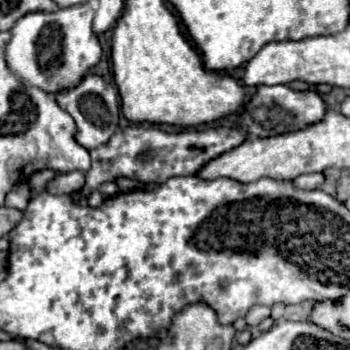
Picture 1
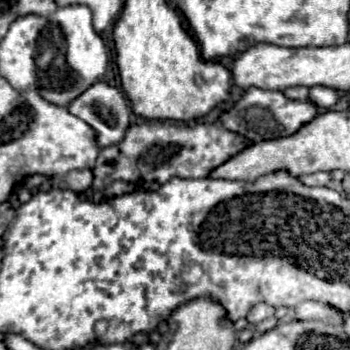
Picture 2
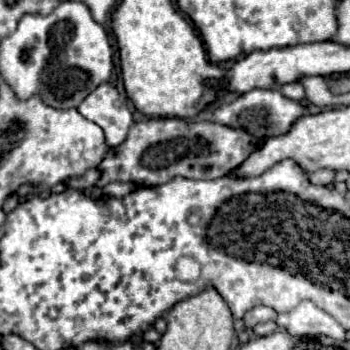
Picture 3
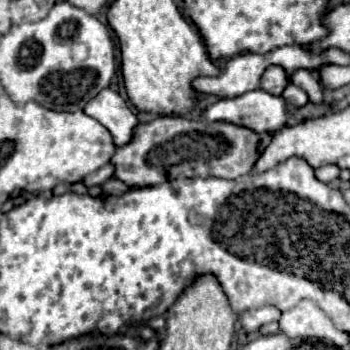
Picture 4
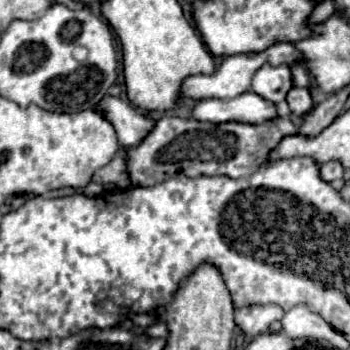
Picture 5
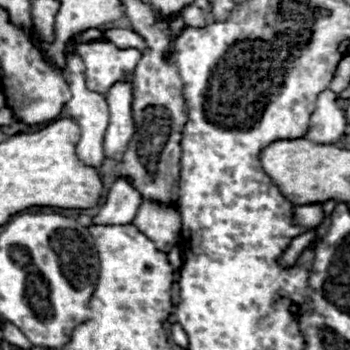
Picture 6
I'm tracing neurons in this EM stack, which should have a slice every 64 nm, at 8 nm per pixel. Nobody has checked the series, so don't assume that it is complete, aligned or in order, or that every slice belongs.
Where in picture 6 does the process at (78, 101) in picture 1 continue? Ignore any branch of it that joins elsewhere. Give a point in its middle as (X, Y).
(122, 204)

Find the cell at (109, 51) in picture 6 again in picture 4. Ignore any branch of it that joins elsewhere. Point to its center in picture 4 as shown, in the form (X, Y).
(274, 81)

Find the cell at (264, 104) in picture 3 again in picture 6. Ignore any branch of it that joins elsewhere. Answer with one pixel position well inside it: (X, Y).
(119, 133)

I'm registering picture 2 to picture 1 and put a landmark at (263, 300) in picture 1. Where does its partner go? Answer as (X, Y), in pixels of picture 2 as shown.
(265, 297)

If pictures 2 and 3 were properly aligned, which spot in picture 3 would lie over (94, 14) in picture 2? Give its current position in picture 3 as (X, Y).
(96, 9)

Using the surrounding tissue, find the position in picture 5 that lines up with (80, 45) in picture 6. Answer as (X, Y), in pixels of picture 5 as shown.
(288, 60)

